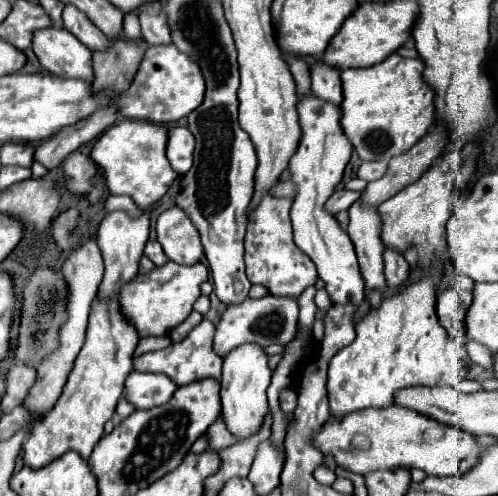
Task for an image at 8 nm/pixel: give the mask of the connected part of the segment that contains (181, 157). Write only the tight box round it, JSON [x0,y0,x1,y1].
[166,127,194,175]

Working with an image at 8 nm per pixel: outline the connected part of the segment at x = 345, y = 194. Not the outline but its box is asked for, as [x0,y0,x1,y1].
[324,189,360,215]

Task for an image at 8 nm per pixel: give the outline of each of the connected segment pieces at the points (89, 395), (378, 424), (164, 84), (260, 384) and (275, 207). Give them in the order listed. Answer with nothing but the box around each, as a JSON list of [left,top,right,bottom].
[[24,211,150,469],[312,405,482,477],[118,47,204,123],[220,343,270,437],[246,197,316,295]]

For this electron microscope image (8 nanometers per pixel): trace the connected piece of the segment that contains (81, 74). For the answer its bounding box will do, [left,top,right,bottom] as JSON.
[32,27,94,81]

